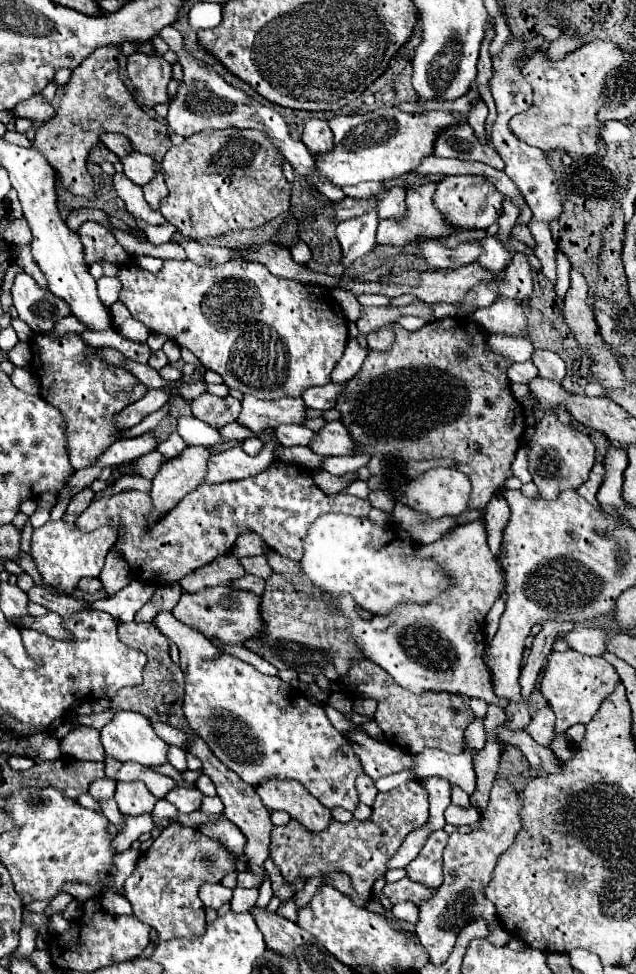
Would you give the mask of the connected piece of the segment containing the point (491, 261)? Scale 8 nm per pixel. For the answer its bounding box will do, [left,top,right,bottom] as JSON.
[477,236,511,274]

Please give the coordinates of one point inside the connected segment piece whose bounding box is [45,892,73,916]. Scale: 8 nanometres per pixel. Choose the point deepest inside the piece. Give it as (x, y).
(58, 904)

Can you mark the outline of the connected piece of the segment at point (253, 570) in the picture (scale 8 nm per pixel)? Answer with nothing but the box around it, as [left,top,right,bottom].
[239,554,273,578]

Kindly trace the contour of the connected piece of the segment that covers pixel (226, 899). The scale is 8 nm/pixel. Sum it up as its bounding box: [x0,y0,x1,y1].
[199,884,233,910]

